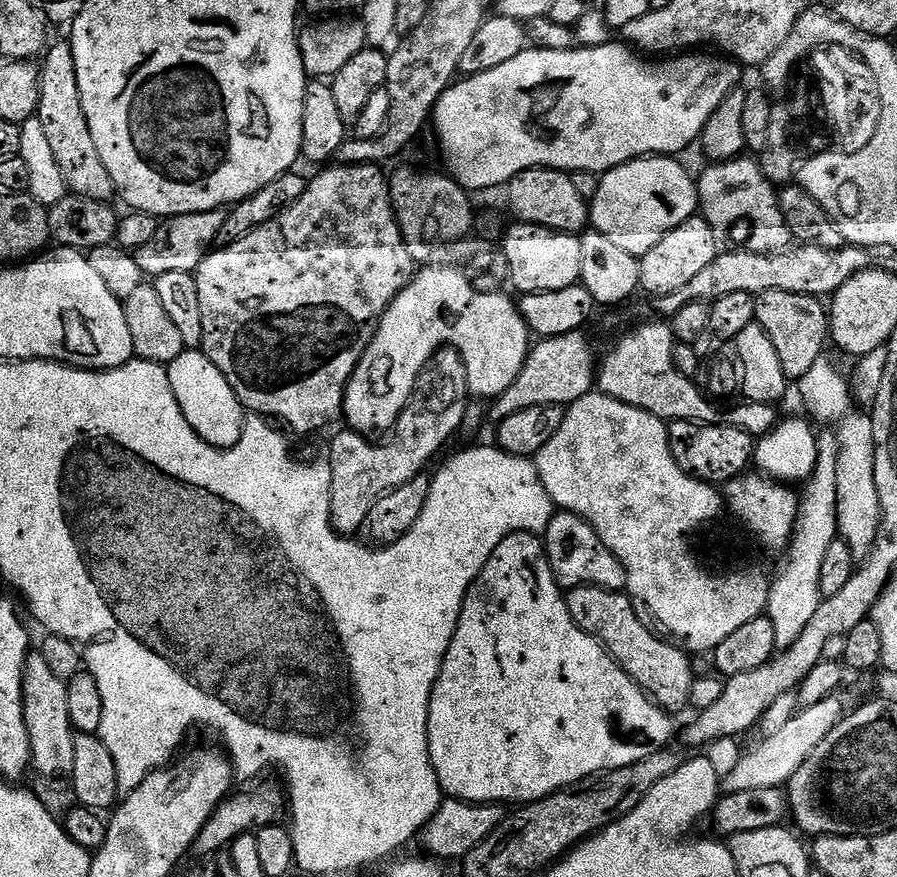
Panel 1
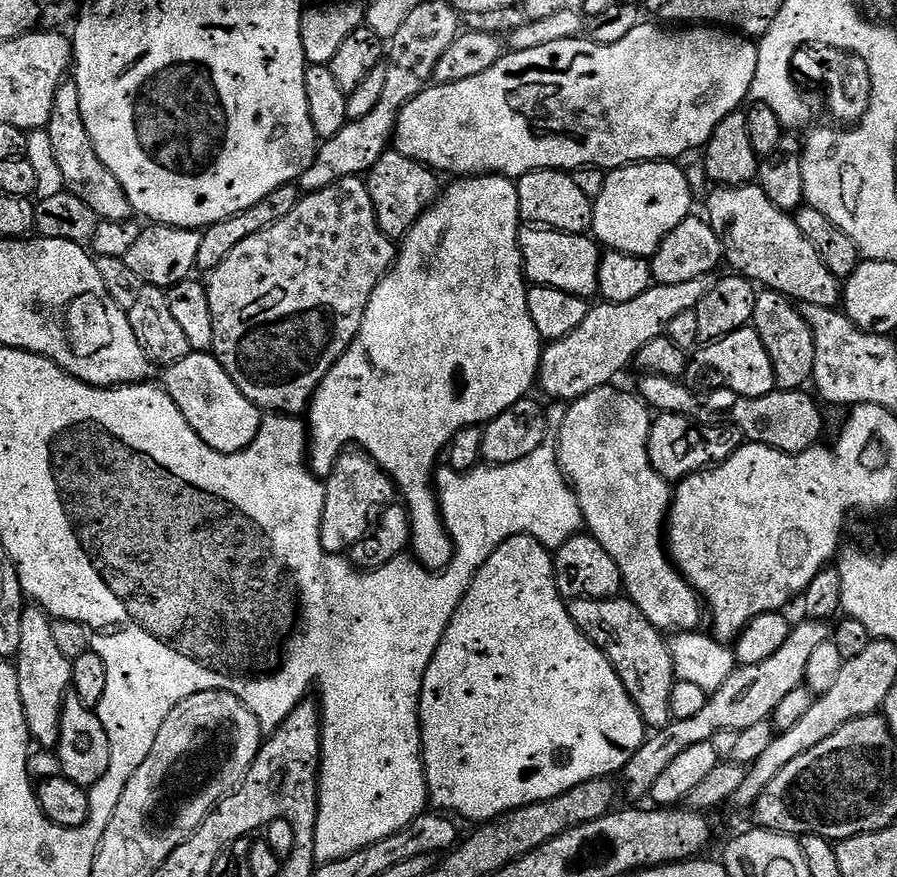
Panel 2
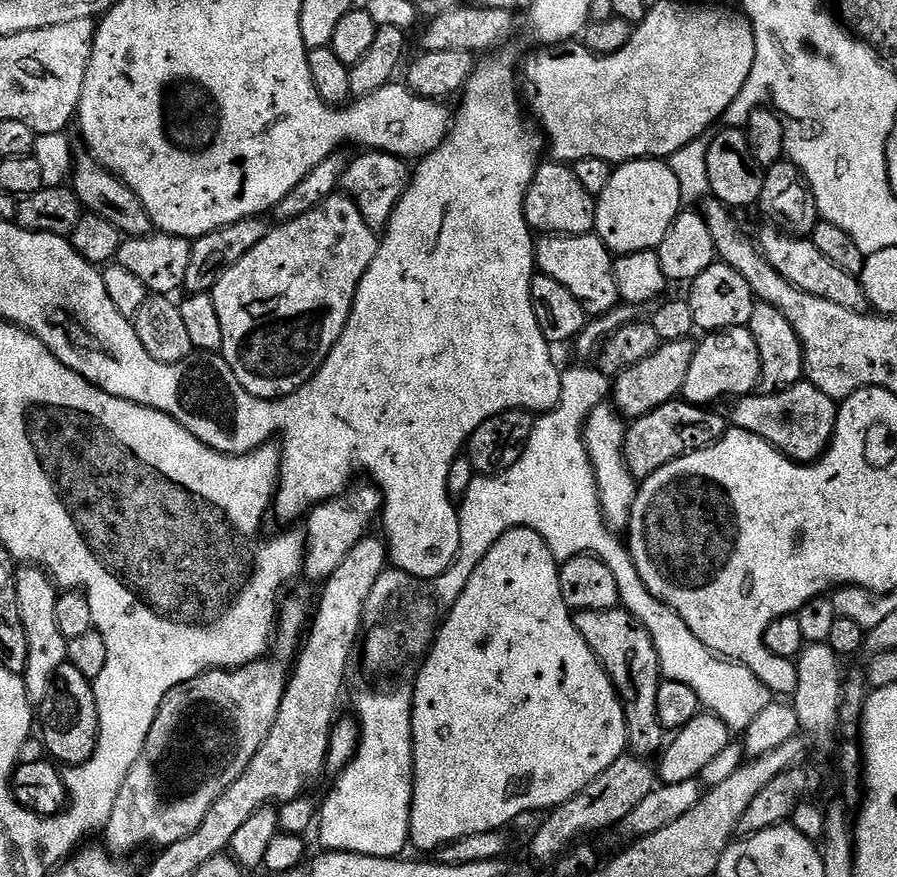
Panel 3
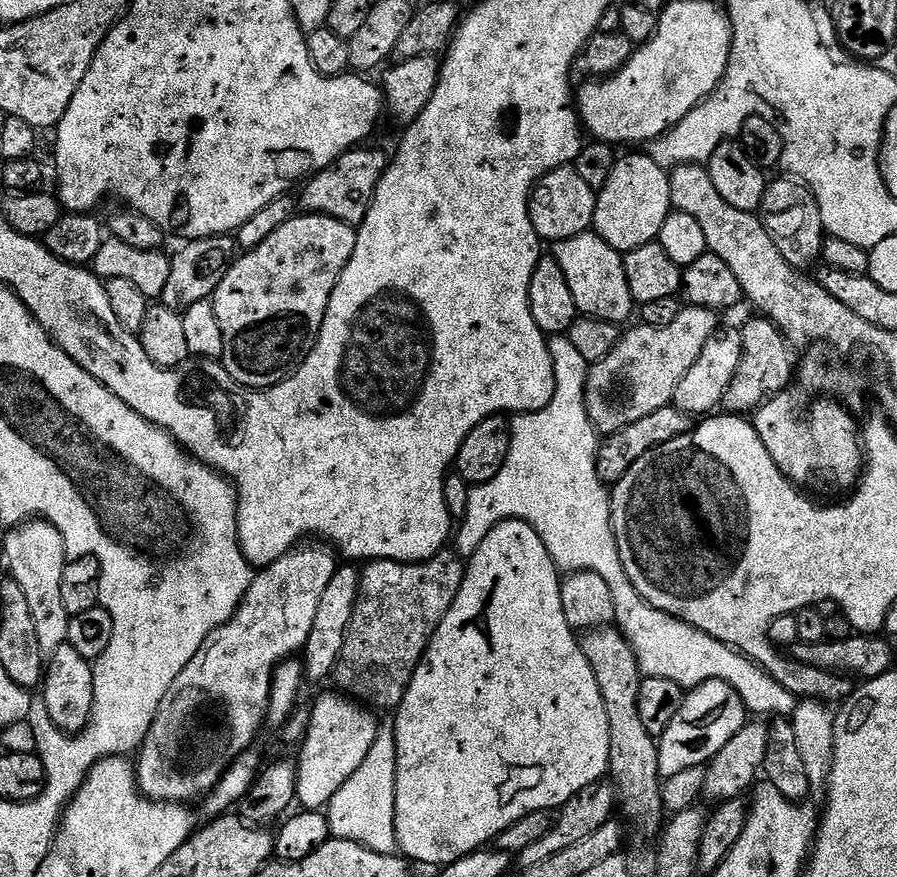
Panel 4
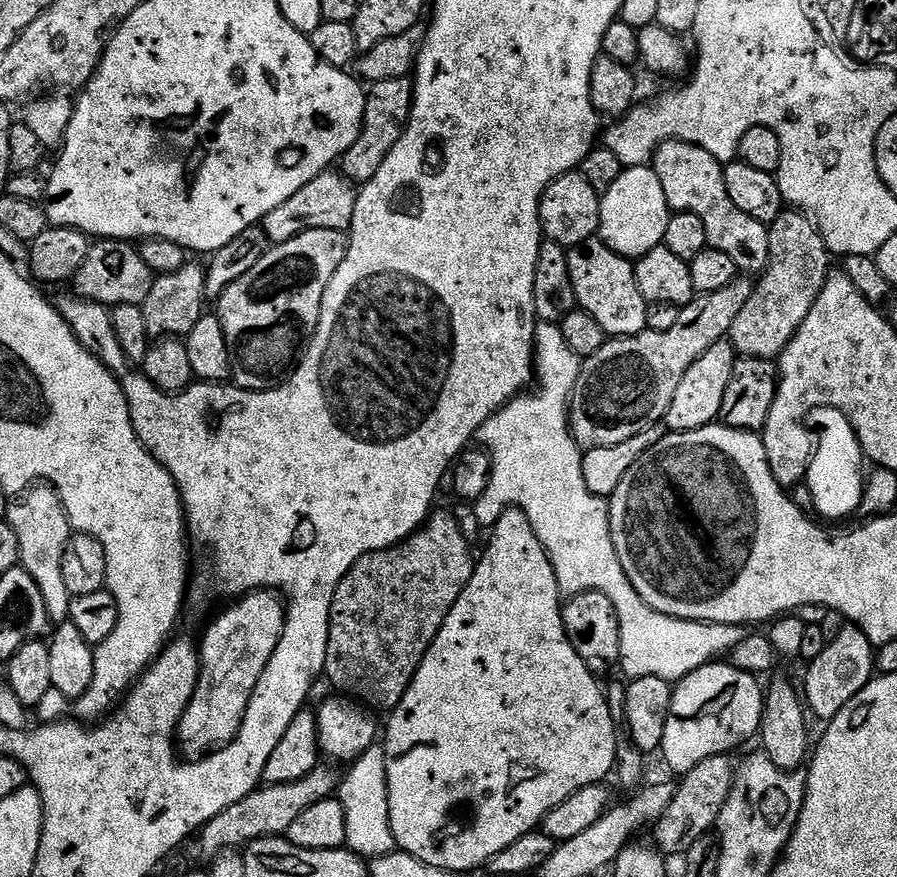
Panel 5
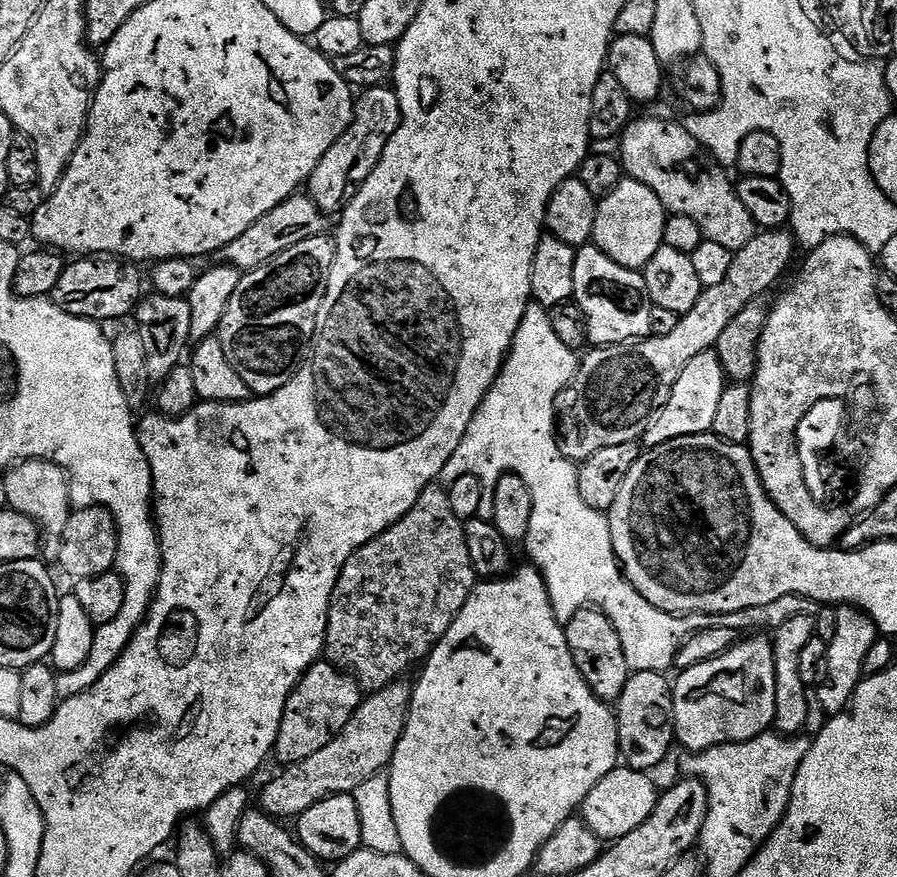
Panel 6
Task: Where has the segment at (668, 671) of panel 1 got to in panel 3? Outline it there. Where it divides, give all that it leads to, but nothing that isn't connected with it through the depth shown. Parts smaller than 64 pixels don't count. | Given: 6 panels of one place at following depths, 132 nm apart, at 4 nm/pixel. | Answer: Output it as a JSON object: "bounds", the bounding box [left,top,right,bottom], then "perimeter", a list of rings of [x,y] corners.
{"bounds":[572,606,666,758],"perimeter":[[[623,606],[577,612],[572,621],[620,695],[631,755],[637,758],[659,757],[666,744],[665,730],[658,722],[657,696],[662,677],[658,654],[650,634]]]}

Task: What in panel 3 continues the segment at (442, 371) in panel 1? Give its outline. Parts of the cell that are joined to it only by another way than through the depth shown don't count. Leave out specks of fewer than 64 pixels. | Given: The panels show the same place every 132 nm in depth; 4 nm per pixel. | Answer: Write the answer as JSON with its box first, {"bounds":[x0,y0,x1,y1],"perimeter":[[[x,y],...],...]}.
{"bounds":[302,482,384,582],"perimeter":[[[371,482],[359,484],[353,483],[345,491],[343,496],[336,496],[333,500],[325,500],[317,504],[315,508],[307,513],[308,525],[302,528],[302,535],[306,541],[304,550],[303,575],[309,576],[312,580],[323,582],[338,570],[342,558],[350,554],[354,542],[361,540],[369,531],[372,519],[381,515],[384,507],[384,494],[377,485]]]}

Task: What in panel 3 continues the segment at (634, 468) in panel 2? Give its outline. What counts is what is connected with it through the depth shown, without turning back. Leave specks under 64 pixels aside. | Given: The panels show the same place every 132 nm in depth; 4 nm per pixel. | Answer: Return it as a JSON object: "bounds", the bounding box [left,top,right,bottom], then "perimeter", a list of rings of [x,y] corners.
{"bounds":[584,402,638,534],"perimeter":[[[608,402],[600,403],[589,414],[588,420],[584,424],[584,445],[596,475],[600,508],[604,511],[604,520],[608,527],[617,534],[623,533],[627,529],[638,487],[636,477],[630,474],[624,461],[624,439],[627,433],[625,417],[621,416]]]}

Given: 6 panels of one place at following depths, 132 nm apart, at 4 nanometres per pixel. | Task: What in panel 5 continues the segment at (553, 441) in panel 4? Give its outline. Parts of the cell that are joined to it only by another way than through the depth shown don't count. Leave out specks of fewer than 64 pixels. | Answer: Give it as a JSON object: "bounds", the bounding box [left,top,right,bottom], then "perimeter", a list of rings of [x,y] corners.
{"bounds":[474,323,746,682],"perimeter":[[[537,323],[534,345],[534,388],[537,388],[537,392],[529,391],[517,396],[515,400],[509,400],[480,427],[478,440],[492,457],[492,477],[490,486],[486,486],[486,494],[482,494],[474,509],[481,525],[492,526],[507,508],[520,508],[526,514],[530,526],[534,526],[534,534],[538,534],[554,566],[561,593],[570,597],[583,592],[601,592],[606,594],[606,598],[610,598],[610,602],[614,602],[614,610],[620,623],[618,668],[628,675],[629,681],[638,678],[662,678],[669,682],[679,682],[704,664],[711,664],[728,654],[745,637],[746,632],[738,624],[709,624],[699,620],[679,620],[662,614],[651,608],[640,597],[638,590],[634,590],[630,578],[626,578],[626,570],[622,570],[622,562],[618,558],[612,537],[608,517],[609,501],[586,490],[586,478],[582,478],[582,449],[572,437],[570,397],[576,388],[581,367],[581,357],[576,356],[570,346],[566,346],[566,338],[562,338],[560,325]]]}

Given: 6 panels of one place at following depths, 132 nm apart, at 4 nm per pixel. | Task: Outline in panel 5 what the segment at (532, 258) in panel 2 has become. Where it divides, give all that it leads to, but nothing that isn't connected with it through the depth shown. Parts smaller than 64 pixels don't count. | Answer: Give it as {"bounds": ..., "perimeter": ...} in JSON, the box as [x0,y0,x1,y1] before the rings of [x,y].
{"bounds":[567,238,650,338],"perimeter":[[[599,238],[582,242],[576,248],[569,248],[567,254],[577,305],[588,312],[594,322],[598,322],[598,326],[602,326],[605,334],[612,338],[637,336],[649,327],[650,306],[642,298],[642,290],[638,290],[636,270],[629,257],[610,250]]]}

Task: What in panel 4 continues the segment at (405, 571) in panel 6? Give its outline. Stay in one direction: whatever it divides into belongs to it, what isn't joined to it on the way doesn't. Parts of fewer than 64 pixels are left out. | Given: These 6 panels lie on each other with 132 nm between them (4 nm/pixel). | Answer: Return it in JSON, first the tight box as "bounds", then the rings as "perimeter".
{"bounds":[334,555,465,710],"perimeter":[[[448,555],[434,556],[423,564],[382,560],[361,571],[356,612],[350,618],[334,673],[343,695],[372,710],[400,707],[434,630],[446,618],[464,581],[465,565]]]}

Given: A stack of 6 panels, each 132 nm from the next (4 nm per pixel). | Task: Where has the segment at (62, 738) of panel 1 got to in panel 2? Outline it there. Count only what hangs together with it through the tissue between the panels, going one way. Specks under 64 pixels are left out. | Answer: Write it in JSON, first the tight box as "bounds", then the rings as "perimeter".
{"bounds":[14,607,72,749],"perimeter":[[[25,607],[22,614],[22,642],[18,646],[14,663],[18,674],[18,690],[22,693],[22,710],[26,710],[26,722],[30,726],[33,741],[41,749],[55,749],[60,737],[60,711],[65,695],[72,687],[72,661],[68,660],[66,654],[62,654],[62,650],[58,650],[58,645],[54,643],[52,620],[43,608]]]}

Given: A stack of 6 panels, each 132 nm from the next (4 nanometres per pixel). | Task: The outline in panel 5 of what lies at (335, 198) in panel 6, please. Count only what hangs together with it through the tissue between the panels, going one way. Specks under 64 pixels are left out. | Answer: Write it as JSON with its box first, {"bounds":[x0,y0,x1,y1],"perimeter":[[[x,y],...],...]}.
{"bounds":[342,78,414,186],"perimeter":[[[390,78],[388,81],[373,83],[366,92],[366,114],[364,125],[358,134],[358,142],[350,146],[350,150],[342,158],[343,175],[352,181],[353,185],[363,186],[378,174],[382,162],[386,162],[386,154],[394,150],[399,142],[404,129],[408,127],[408,118],[412,115],[412,97],[414,95],[414,84],[408,78]]]}

